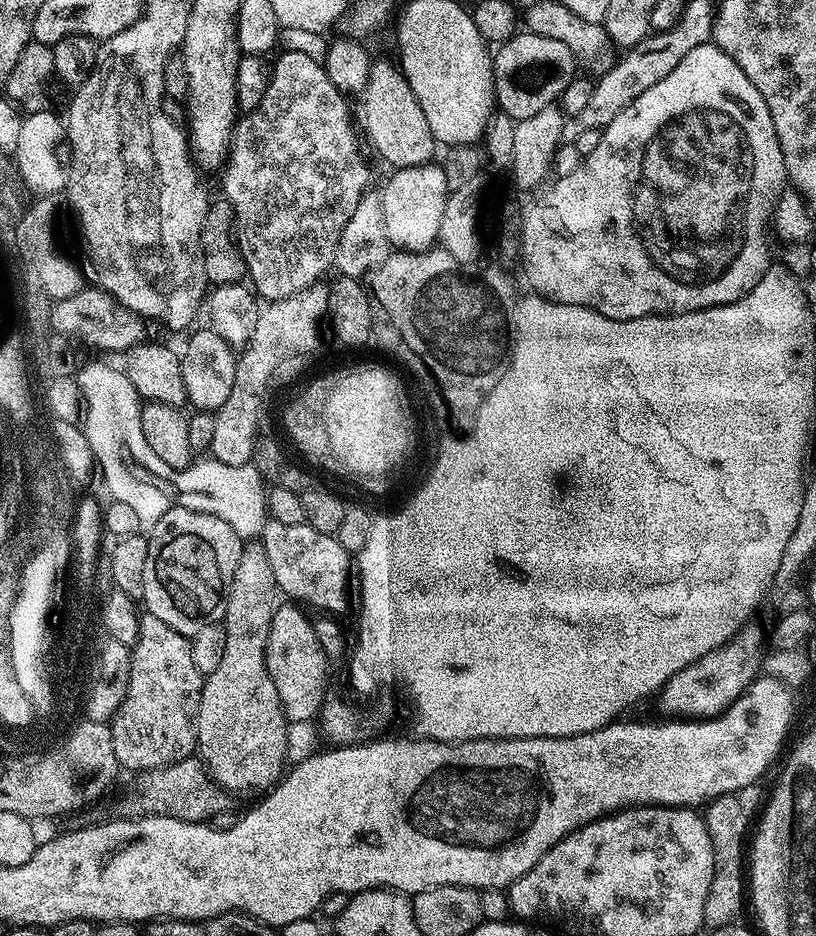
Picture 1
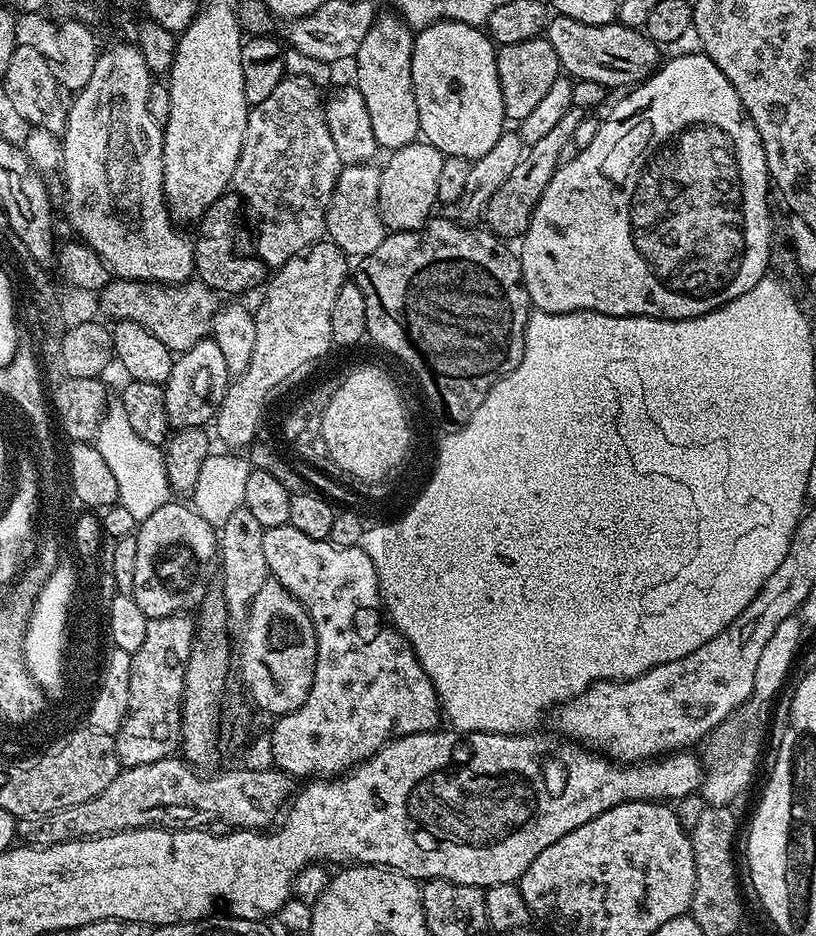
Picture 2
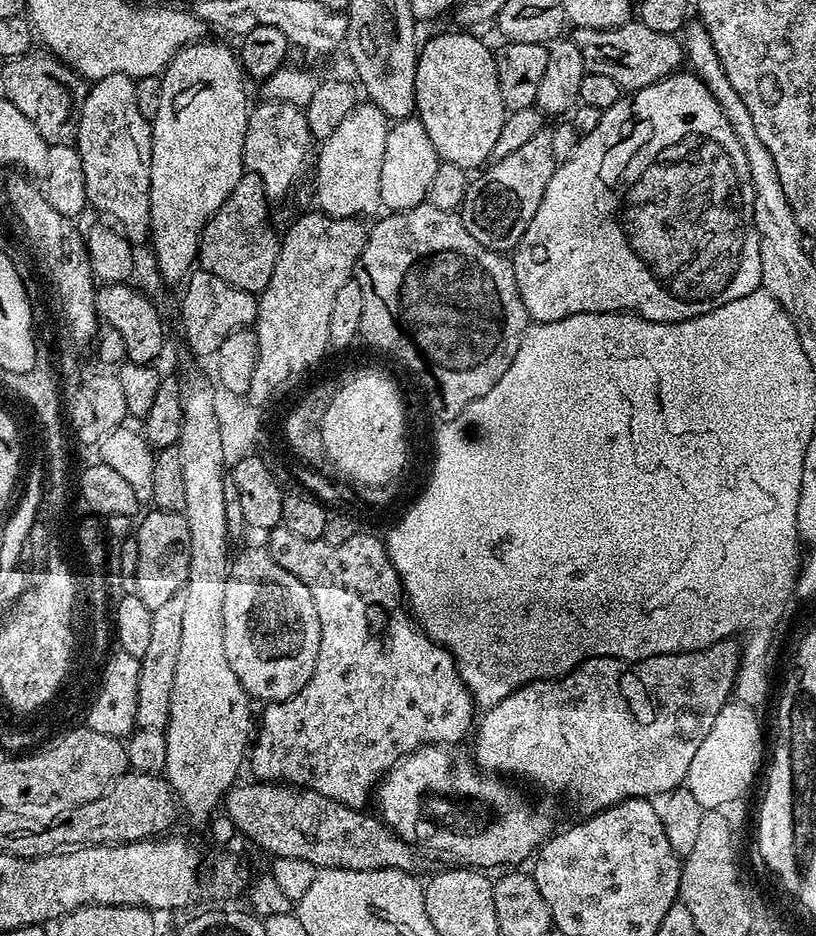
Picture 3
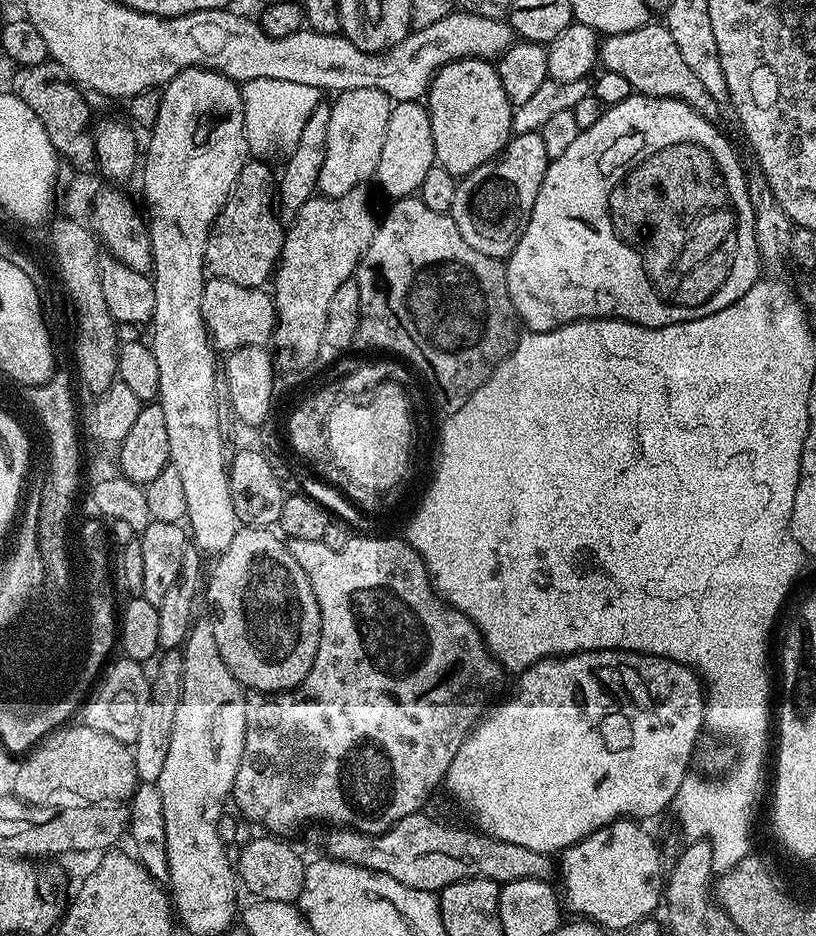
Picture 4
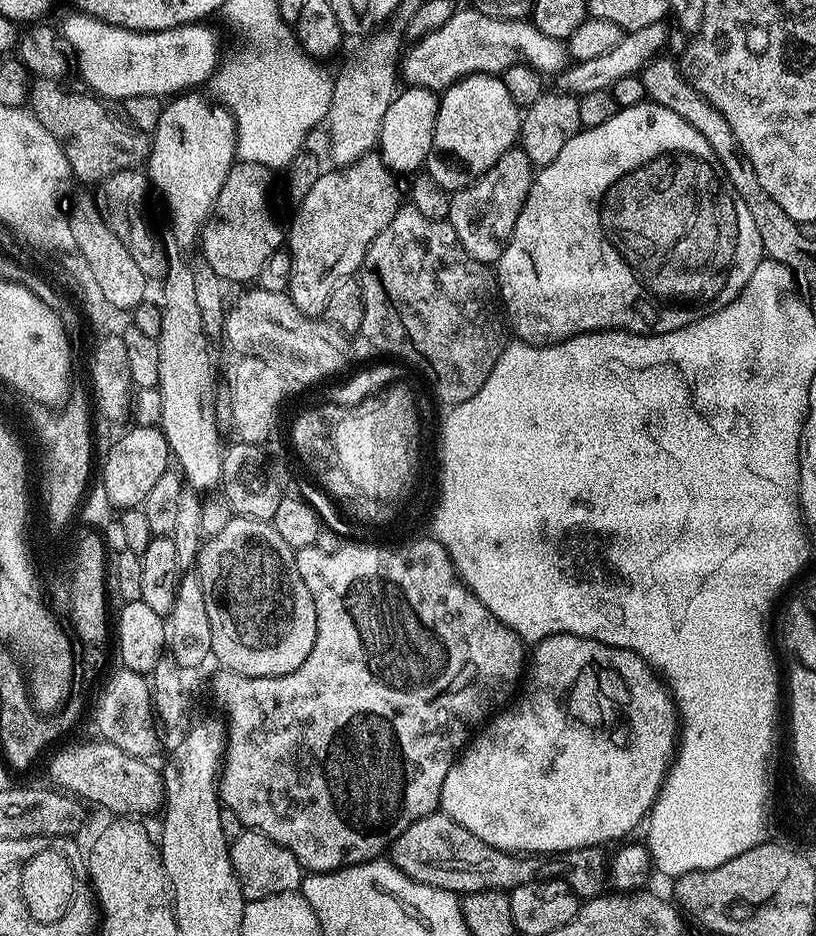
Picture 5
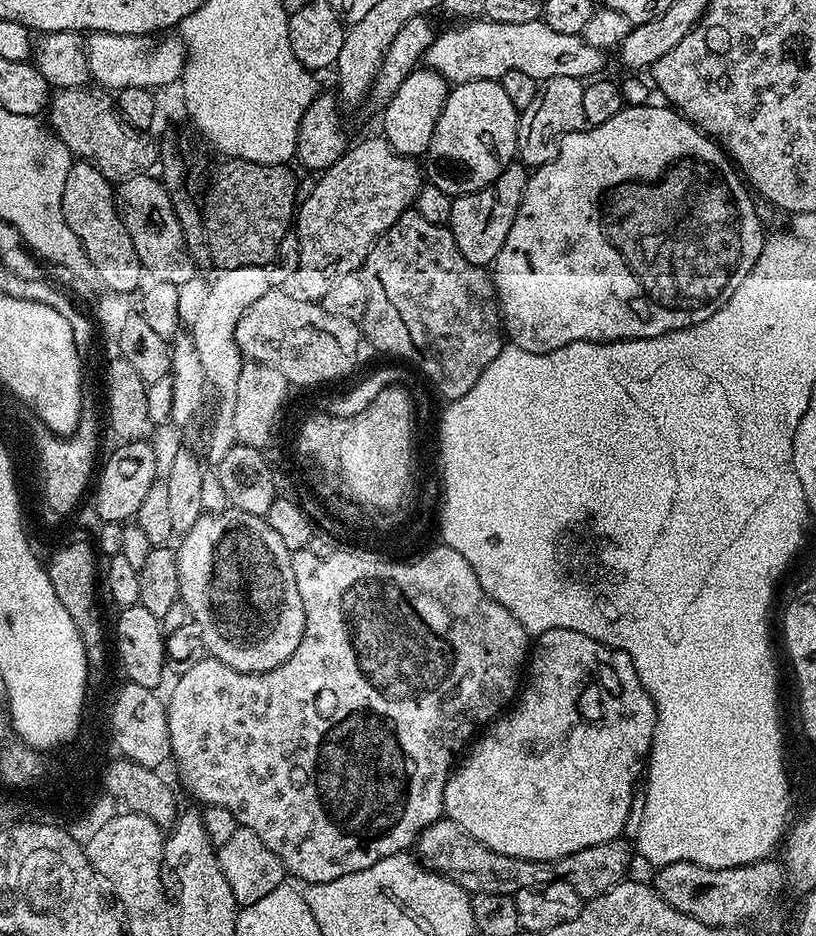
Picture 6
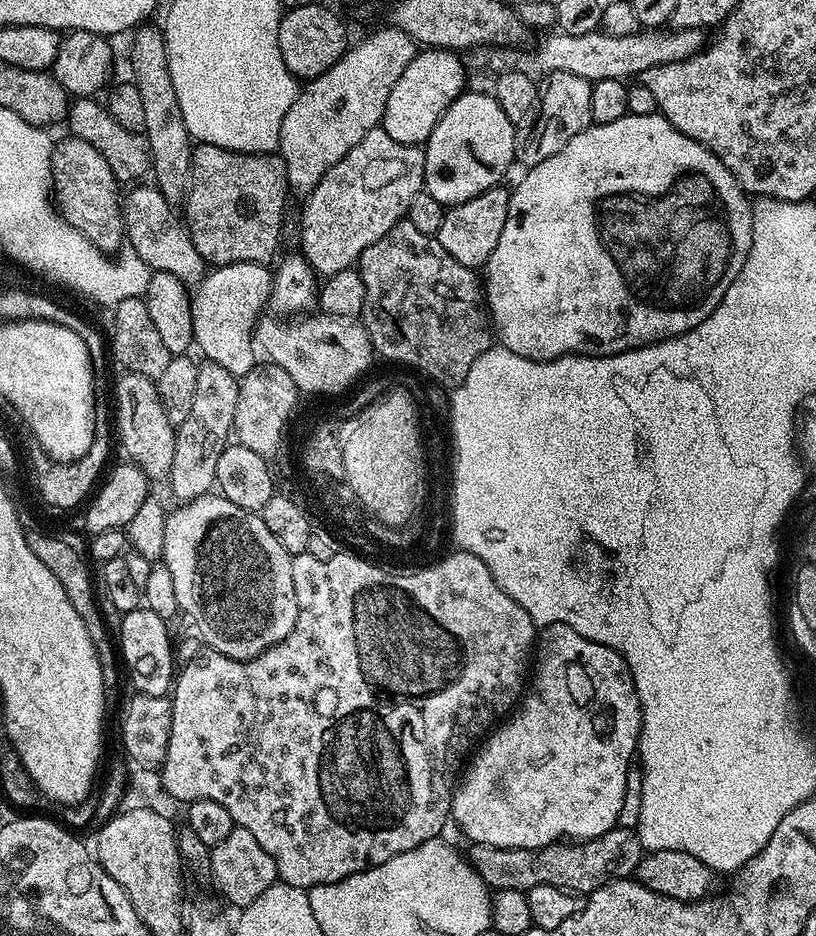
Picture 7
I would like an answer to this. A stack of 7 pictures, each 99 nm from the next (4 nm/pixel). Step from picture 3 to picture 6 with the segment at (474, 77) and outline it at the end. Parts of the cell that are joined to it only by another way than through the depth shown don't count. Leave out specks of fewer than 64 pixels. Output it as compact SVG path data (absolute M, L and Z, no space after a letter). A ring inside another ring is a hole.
M475 80L455 85L449 91L426 153L427 183L453 198L482 190L517 159L517 127L518 109L499 82Z

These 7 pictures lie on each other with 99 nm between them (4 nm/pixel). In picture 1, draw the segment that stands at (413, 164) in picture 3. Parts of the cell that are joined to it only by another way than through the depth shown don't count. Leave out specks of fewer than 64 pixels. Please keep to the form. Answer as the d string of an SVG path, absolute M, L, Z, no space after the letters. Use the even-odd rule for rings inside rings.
M439 163L397 168L378 192L389 245L405 252L426 252L437 243L442 214L449 196L446 174Z

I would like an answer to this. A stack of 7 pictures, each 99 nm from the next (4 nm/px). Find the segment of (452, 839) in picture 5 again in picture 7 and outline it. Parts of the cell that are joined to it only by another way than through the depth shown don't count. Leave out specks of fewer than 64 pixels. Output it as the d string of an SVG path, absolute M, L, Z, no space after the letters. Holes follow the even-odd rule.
M617 826L592 840L557 842L544 848L495 848L489 844L472 844L470 863L489 889L517 888L527 892L539 884L570 888L577 894L593 892L612 880L631 877L646 849L631 827Z

